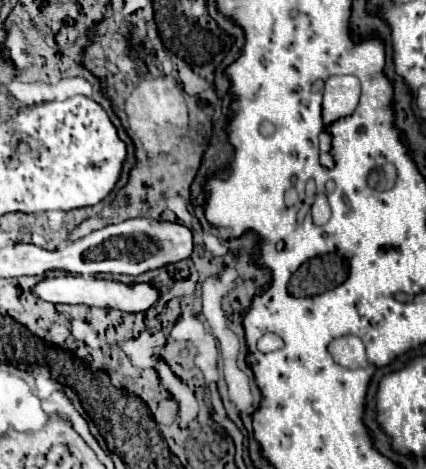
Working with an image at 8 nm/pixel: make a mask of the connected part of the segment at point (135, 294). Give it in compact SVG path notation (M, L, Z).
M82 275L46 277L32 287L32 293L50 303L84 303L84 305L94 305L94 307L118 309L124 313L144 313L160 299L158 287L150 283L120 283L120 281L92 279L92 277L82 277Z

